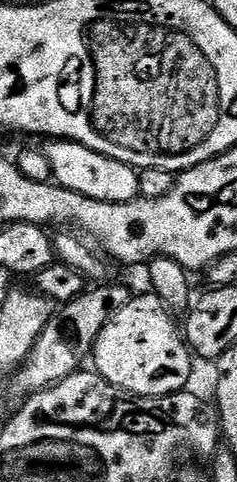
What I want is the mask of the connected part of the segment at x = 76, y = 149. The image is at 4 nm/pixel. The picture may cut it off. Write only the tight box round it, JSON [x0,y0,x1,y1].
[44,139,139,203]

